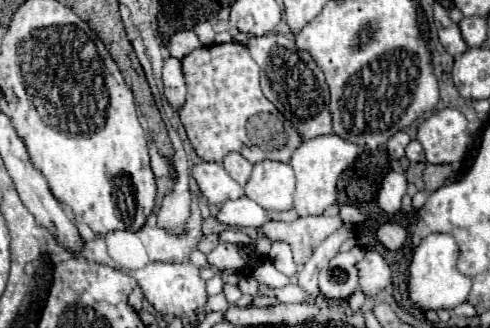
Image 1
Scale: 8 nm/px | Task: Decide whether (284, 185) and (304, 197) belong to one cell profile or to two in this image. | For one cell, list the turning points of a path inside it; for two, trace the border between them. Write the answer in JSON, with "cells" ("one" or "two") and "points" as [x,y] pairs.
{"cells":"two","points":[[265,210],[287,211],[288,209],[291,209],[293,207],[293,196],[295,193],[295,173],[294,170],[291,168],[289,162]]}

